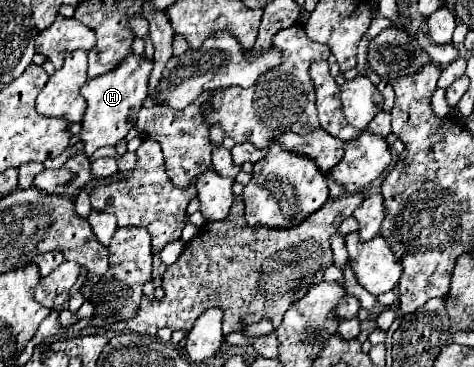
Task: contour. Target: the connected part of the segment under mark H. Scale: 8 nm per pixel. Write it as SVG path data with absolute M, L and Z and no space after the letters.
M128 55L114 71L88 79L82 87L82 95L88 101L88 109L82 119L80 141L84 143L84 153L90 157L96 149L106 145L116 145L128 131L136 125L138 111L148 97L148 79L152 73L152 61L138 55Z

